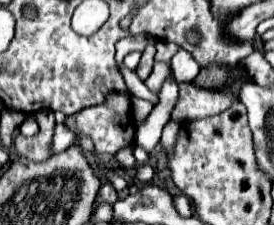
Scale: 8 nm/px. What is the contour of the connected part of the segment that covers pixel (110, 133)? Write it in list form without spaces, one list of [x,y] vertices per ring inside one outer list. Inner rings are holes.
[[[110,94],[102,104],[90,106],[88,110],[80,110],[76,116],[68,116],[68,126],[72,132],[80,130],[86,136],[92,138],[96,146],[96,154],[110,154],[114,156],[118,150],[132,146],[134,144],[134,134],[136,134],[136,122],[132,116],[130,102],[124,94]]]

